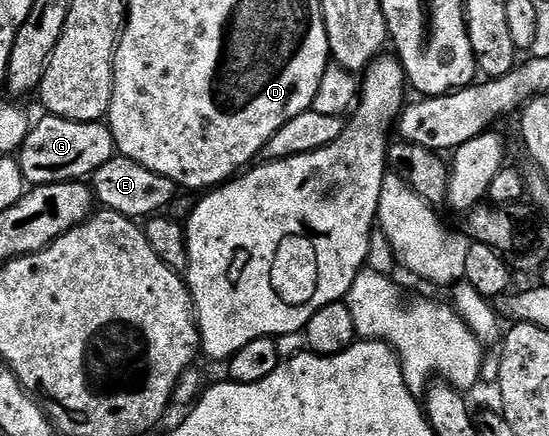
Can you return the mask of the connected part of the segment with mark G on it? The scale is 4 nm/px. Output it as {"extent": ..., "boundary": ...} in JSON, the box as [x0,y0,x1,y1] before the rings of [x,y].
{"extent":[16,114,115,184],"boundary":[[[46,114],[44,118],[38,123],[36,120],[30,126],[16,156],[26,184],[85,181],[93,176],[99,165],[107,165],[107,161],[113,158],[115,154],[113,135],[104,122],[76,123],[51,114]]]}

